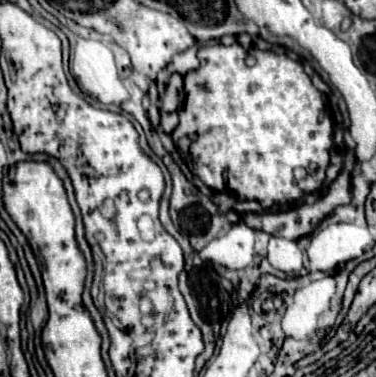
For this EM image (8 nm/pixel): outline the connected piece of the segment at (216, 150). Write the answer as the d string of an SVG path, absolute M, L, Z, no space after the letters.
M239 43L205 45L199 49L197 57L201 67L185 75L185 101L179 107L179 125L173 131L173 143L189 171L207 187L217 185L217 191L233 193L237 199L255 199L265 209L273 203L291 203L303 193L317 191L329 165L333 121L323 95L305 75L301 63L287 55L255 49L255 65L249 67L245 65L245 49Z

